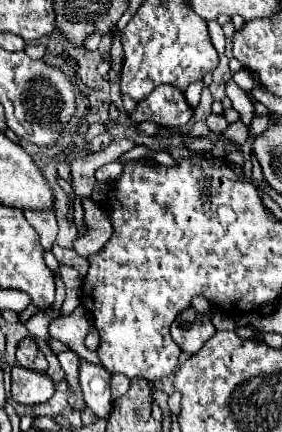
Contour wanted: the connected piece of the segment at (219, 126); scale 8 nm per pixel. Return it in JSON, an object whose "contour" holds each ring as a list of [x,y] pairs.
{"contour":[[[211,113],[207,119],[205,119],[205,123],[207,123],[207,127],[213,131],[213,133],[223,133],[225,129],[227,129],[227,121],[223,119],[223,115],[215,115],[215,113]]]}

